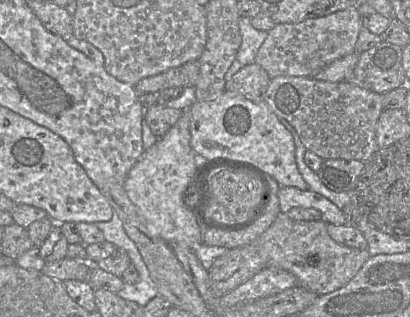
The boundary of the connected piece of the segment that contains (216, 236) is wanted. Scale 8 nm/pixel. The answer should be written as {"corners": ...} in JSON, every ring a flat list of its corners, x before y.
{"corners":[[268,175,270,187,267,206,260,217,249,227,240,231,225,231,201,226,204,255,208,256,215,249,232,249,253,242,274,222,280,211,278,192,281,185]]}

